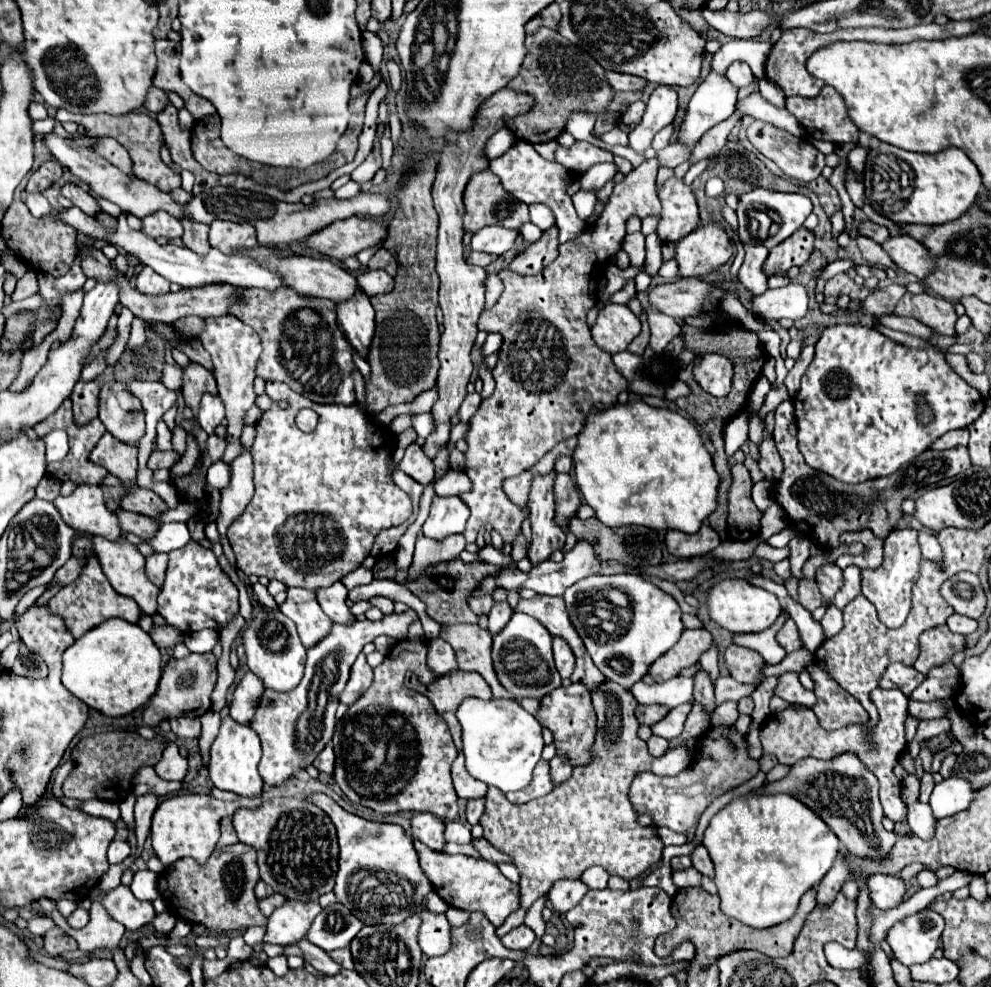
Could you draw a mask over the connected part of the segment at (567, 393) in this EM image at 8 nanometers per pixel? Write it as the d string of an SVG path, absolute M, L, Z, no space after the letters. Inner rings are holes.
M655 158L645 160L639 168L631 170L631 172L625 176L625 180L623 180L621 184L615 184L613 194L609 196L609 202L607 202L607 206L605 206L603 216L599 218L599 222L597 222L595 226L591 226L591 228L585 228L585 232L579 234L575 240L569 240L569 242L565 242L565 244L559 244L559 256L557 256L557 260L551 262L551 264L549 264L545 270L541 270L539 274L535 274L535 276L519 276L519 274L513 274L509 268L503 268L503 270L499 272L499 278L501 278L501 282L503 282L503 294L499 296L497 304L495 304L493 308L489 308L489 310L483 310L483 312L481 312L481 318L479 318L479 328L481 328L481 330L487 330L487 332L501 332L501 334L503 334L503 346L501 346L501 350L499 350L499 362L497 362L497 366L493 368L493 378L495 378L497 388L495 388L495 392L493 392L489 398L485 398L485 400L481 402L477 414L469 420L469 430L467 430L467 434L465 434L465 442L467 442L467 450L465 450L465 472L467 472L467 476L469 476L471 482L473 482L471 492L461 494L461 498L465 500L465 504L467 504L469 510L471 510L471 516L469 516L467 528L465 528L465 538L467 538L467 542L475 542L475 534L477 534L483 526L489 526L489 528L497 530L497 532L501 534L503 542L509 542L509 544L515 542L515 538L517 538L519 532L521 532L523 520L529 516L529 508L527 508L527 506L521 508L521 506L517 506L515 502L509 500L509 496L503 492L503 480L513 478L513 476L519 476L519 474L525 472L525 470L531 470L531 468L533 468L533 466L535 466L535 464L537 464L557 442L567 440L567 438L579 434L579 430L583 428L585 418L587 418L591 406L609 408L609 406L613 406L613 404L617 402L619 392L627 390L627 380L617 372L617 368L615 368L611 356L609 356L607 352L603 352L601 348L595 346L595 342L593 342L593 338L591 338L591 328L587 326L587 312L597 304L599 274L601 274L601 272L605 270L605 266L609 264L607 260L609 260L615 252L619 252L621 246L623 246L625 222L627 222L631 216L643 218L643 216L651 216L651 214L661 212L661 202L659 202L657 192L655 192L655 176L657 176L657 160L655 160Z

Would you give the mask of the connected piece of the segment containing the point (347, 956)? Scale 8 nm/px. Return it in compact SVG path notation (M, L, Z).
M341 948L341 950L333 950L329 952L329 956L341 966L341 968L347 968L347 970L353 970L353 958L351 958L351 952L349 948Z

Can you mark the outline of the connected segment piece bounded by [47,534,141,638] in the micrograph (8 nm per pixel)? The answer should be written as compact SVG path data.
M79 534L79 536L75 538L75 542L73 542L73 556L75 556L75 558L81 558L81 560L85 562L85 566L81 568L81 574L79 574L77 582L73 582L73 584L61 588L61 590L49 600L49 604L47 604L47 608L49 608L51 614L57 614L57 616L63 618L63 622L65 622L67 630L73 634L73 638L79 638L79 636L85 634L89 628L101 624L101 622L107 620L107 618L123 618L123 620L129 620L129 622L137 622L137 620L139 620L139 614L141 614L137 602L135 602L133 598L129 598L129 596L117 594L117 592L109 586L105 574L101 572L101 566L99 566L99 562L97 562L97 556L95 556L95 552L93 552L93 544L91 544L91 538L89 538L89 536Z

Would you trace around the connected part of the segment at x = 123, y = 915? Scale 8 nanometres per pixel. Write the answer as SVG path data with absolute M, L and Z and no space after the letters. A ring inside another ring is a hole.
M117 886L109 892L101 888L93 888L91 900L99 902L111 918L121 922L127 930L139 930L141 926L149 924L155 918L153 902L143 902L133 896L129 886Z

